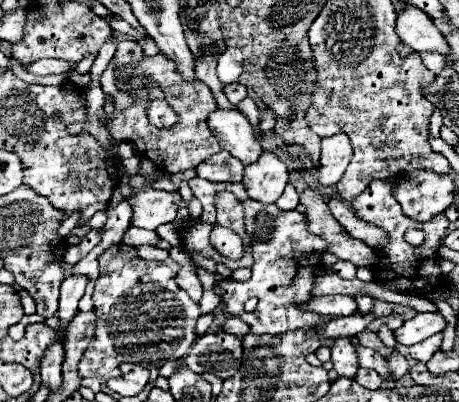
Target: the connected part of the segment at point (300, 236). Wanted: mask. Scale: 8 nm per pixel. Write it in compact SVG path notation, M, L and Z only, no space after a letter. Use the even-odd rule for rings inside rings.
M193 178L193 180L189 180L189 186L191 186L195 198L199 198L201 204L203 204L201 220L213 224L211 246L217 248L217 252L221 256L227 256L227 258L241 258L245 254L245 250L243 250L243 242L241 242L239 234L235 234L231 228L217 226L214 200L217 192L221 192L221 190L241 194L241 202L243 202L243 208L245 208L247 234L253 240L255 264L251 268L251 272L253 272L251 280L247 280L247 282L219 280L215 284L215 292L223 296L227 312L243 318L251 326L251 332L257 332L257 334L277 336L277 334L297 330L297 328L315 330L323 318L319 314L305 312L305 310L297 308L297 304L309 300L309 290L313 288L313 276L315 276L317 268L321 268L321 254L325 252L327 242L319 236L313 236L307 230L305 216L297 210L283 212L275 204L261 204L257 200L249 200L245 196L247 192L245 192L241 182L239 184L217 184L217 182L209 182L209 180L203 180L203 178ZM251 296L259 298L259 302L257 302L257 308L251 314L247 314L243 304Z

